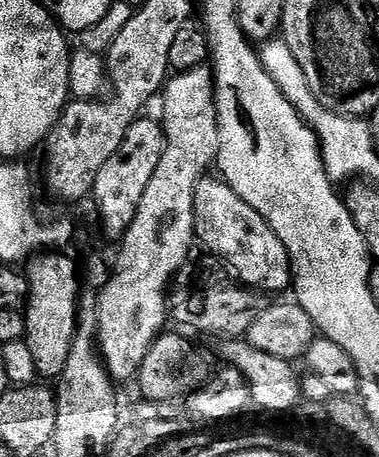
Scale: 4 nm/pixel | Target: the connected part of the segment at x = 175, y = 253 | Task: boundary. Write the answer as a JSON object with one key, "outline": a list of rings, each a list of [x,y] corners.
{"outline":[[[200,65],[189,69],[186,73],[170,76],[165,83],[164,97],[165,150],[163,159],[159,159],[159,167],[155,167],[155,175],[151,175],[151,183],[147,183],[147,191],[143,191],[143,199],[139,199],[139,207],[131,227],[125,232],[124,237],[120,238],[121,250],[117,253],[117,266],[115,264],[112,266],[111,276],[98,298],[99,348],[109,376],[117,383],[129,381],[132,377],[134,380],[140,374],[141,364],[147,359],[149,348],[154,345],[166,328],[167,294],[175,278],[184,270],[181,268],[185,264],[186,266],[190,264],[189,252],[192,251],[193,245],[195,246],[197,224],[193,214],[193,204],[197,184],[214,168],[221,142],[212,68]]]}

